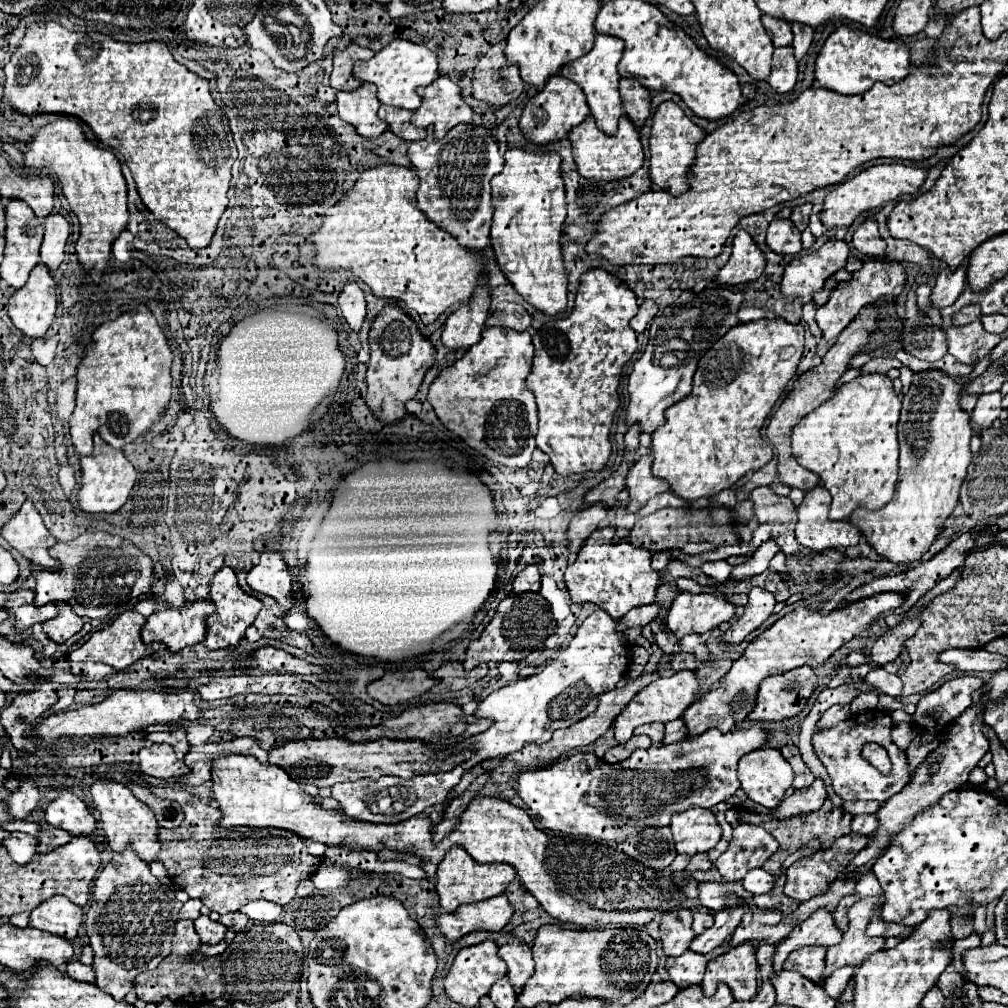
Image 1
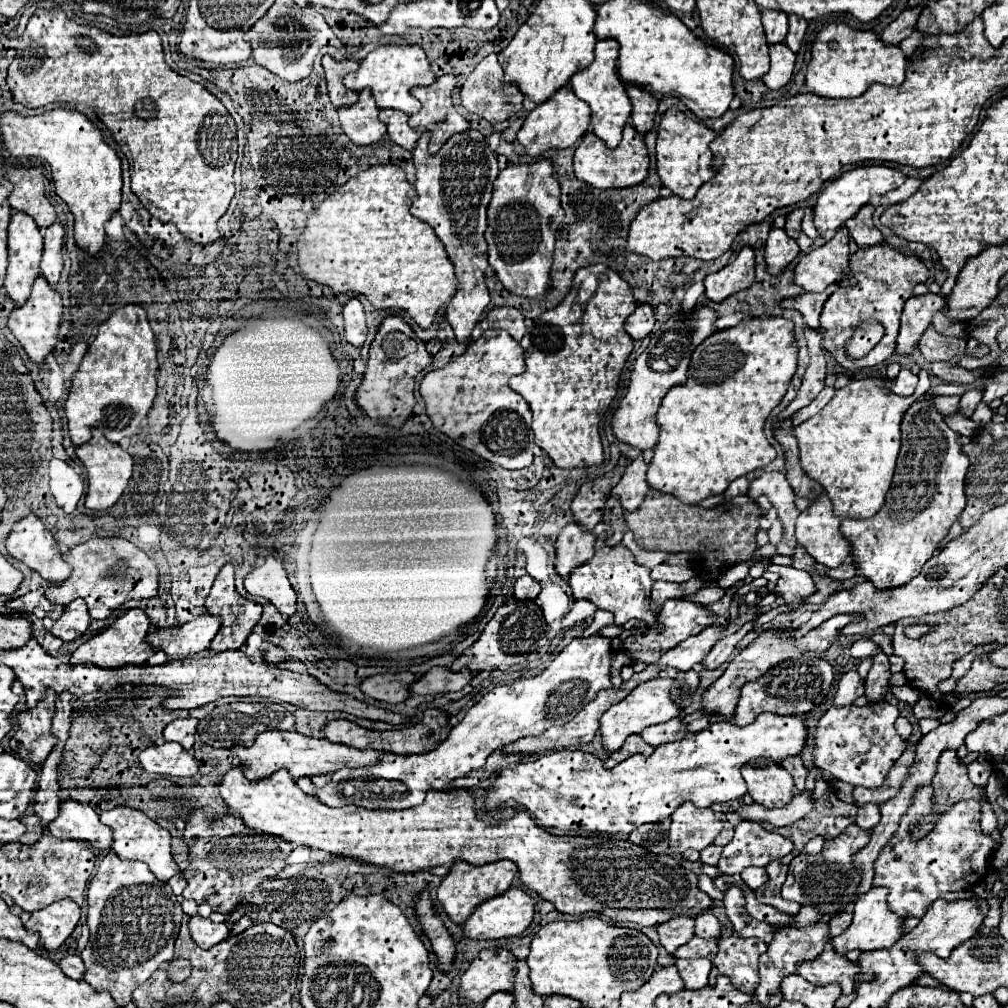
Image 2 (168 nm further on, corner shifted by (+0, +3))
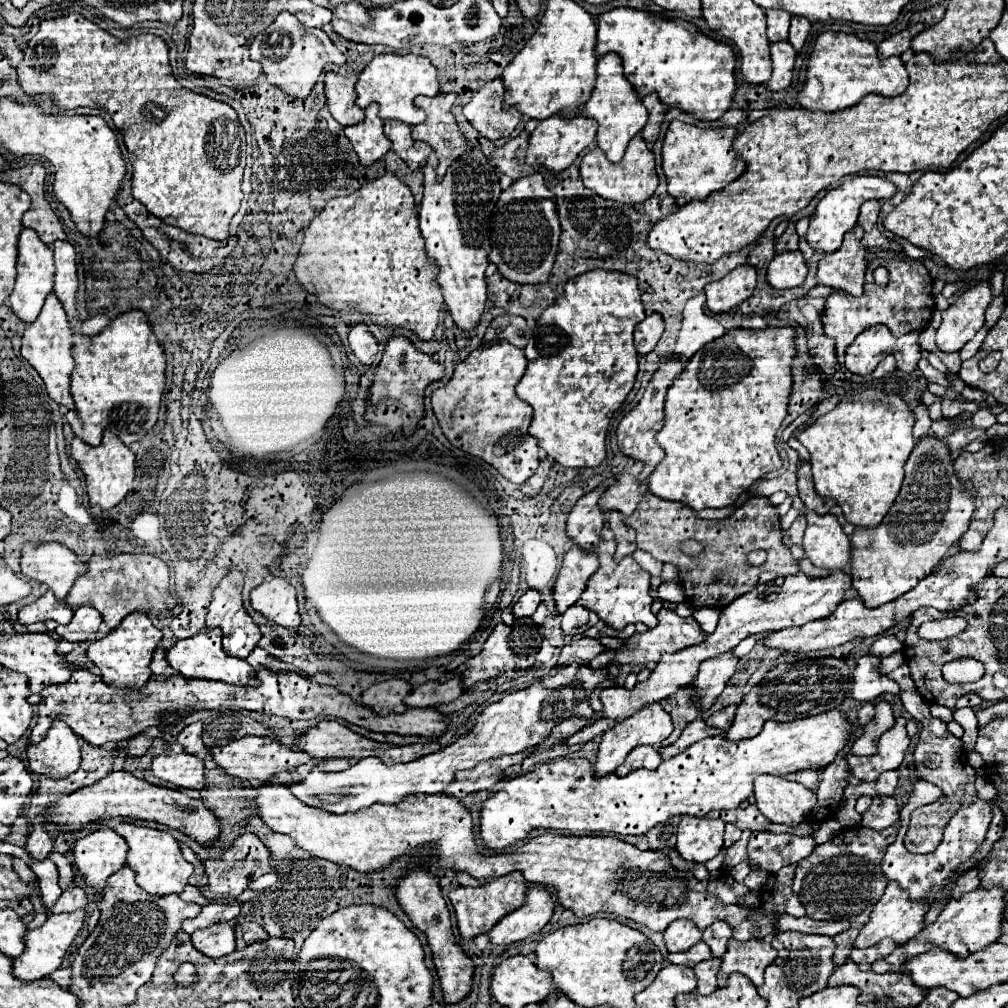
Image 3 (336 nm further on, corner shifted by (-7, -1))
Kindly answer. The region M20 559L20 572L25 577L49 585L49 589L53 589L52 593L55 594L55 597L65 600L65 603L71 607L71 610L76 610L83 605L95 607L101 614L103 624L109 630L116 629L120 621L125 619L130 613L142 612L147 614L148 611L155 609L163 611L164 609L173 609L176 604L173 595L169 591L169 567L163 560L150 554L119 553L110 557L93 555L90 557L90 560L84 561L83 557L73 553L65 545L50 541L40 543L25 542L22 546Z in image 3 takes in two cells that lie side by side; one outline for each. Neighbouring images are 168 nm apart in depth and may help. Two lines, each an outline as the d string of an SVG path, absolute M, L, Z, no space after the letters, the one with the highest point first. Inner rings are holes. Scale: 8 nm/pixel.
M55 541L25 542L20 559L20 572L29 579L49 585L60 600L65 600L77 577L86 573L83 557Z
M119 553L110 557L93 555L86 561L86 573L77 577L65 598L65 603L76 610L83 605L95 607L103 624L116 629L122 619L133 612L173 609L175 599L170 593L169 567L163 560L150 554Z

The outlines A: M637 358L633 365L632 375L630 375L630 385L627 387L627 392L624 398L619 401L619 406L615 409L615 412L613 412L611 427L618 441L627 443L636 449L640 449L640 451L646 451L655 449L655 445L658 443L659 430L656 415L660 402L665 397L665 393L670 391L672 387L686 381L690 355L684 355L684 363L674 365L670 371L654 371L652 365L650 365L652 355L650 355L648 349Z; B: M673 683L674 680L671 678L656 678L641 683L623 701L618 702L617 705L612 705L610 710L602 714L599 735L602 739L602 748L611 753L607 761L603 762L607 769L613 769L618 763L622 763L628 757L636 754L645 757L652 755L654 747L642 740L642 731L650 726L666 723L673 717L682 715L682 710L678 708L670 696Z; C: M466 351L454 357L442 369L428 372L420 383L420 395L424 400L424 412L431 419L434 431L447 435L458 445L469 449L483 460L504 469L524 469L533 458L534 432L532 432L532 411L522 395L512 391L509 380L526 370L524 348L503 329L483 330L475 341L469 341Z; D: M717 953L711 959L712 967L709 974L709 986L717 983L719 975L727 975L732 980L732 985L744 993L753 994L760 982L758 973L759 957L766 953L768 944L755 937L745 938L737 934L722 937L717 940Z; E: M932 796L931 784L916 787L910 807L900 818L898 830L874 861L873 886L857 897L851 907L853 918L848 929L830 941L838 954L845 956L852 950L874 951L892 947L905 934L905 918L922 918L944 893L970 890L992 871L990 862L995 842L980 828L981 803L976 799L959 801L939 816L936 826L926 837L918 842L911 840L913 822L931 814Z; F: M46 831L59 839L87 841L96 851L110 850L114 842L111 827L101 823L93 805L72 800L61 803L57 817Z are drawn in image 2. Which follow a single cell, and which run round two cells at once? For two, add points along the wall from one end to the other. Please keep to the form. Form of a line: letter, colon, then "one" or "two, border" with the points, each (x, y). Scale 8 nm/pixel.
A: one
B: two, border (640, 734), (630, 734), (621, 746), (611, 754)
C: one
D: one
E: two, border (873, 886), (881, 885), (888, 890), (886, 895), (888, 906), (904, 918)
F: one

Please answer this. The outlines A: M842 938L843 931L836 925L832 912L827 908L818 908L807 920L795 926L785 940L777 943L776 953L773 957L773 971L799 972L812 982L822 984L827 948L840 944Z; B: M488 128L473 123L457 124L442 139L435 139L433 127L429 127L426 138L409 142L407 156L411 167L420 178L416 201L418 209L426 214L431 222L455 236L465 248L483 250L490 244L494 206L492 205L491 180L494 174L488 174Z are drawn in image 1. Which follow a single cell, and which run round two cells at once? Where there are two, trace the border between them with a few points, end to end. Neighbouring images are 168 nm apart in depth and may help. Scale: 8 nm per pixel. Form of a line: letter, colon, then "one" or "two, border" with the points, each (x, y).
A: two, border (826, 949), (821, 945), (804, 945), (801, 948), (795, 949), (783, 961), (783, 969)
B: one

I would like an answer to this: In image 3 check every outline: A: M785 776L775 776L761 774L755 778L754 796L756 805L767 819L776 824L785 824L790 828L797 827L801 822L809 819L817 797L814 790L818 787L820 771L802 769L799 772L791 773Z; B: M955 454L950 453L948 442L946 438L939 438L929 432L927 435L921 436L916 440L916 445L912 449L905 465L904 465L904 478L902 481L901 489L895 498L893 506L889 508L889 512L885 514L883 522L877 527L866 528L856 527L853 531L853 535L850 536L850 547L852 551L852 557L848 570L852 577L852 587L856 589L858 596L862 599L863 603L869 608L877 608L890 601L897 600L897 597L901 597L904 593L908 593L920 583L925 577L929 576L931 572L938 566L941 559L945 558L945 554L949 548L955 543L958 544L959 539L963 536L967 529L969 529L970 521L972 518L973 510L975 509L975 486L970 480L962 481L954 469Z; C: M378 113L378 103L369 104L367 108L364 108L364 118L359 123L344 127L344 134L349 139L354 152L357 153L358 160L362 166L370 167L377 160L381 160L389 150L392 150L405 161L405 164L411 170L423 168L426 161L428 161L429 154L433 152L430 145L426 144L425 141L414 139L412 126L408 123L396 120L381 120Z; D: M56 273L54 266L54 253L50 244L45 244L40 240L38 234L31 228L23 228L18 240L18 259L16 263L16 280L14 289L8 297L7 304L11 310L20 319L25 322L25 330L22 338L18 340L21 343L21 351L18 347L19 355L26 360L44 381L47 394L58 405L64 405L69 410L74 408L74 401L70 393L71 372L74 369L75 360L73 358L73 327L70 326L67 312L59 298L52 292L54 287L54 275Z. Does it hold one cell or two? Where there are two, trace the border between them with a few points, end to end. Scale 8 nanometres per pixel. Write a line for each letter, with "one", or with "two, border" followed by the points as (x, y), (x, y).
A: two, border (787, 779), (799, 782), (813, 790)
B: one
C: two, border (384, 120), (384, 134), (389, 140), (392, 149)
D: two, border (52, 292), (44, 299), (36, 319), (26, 324)

